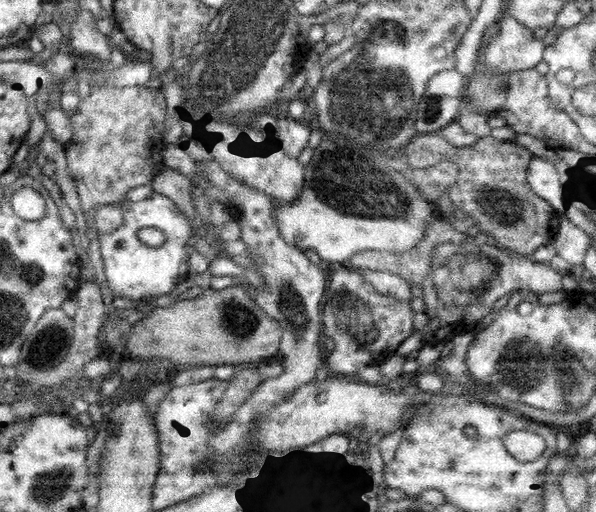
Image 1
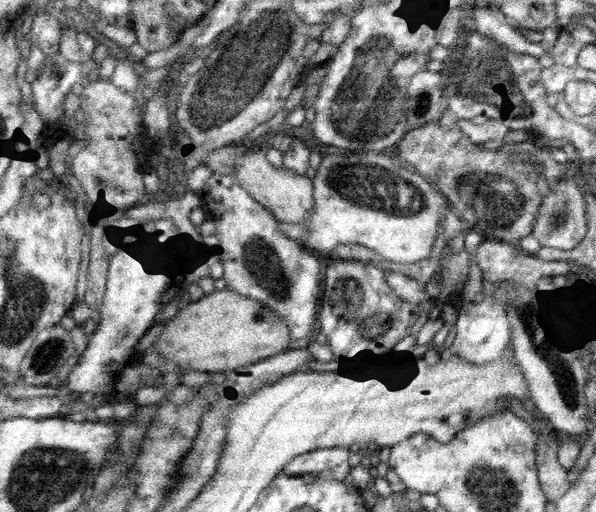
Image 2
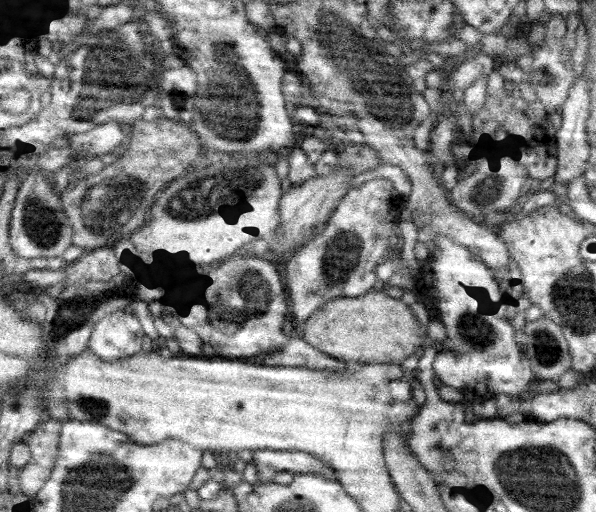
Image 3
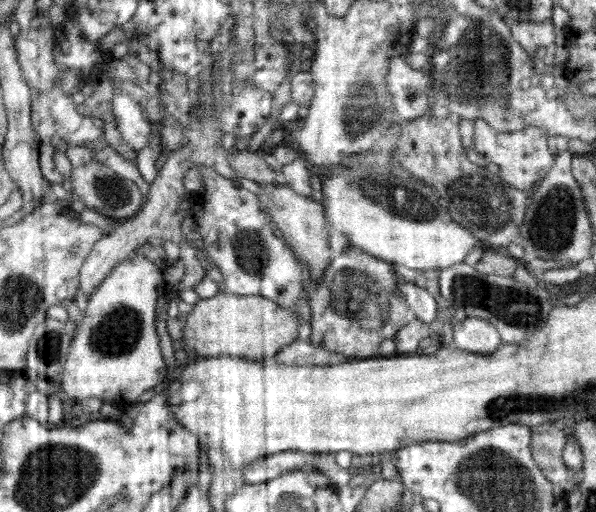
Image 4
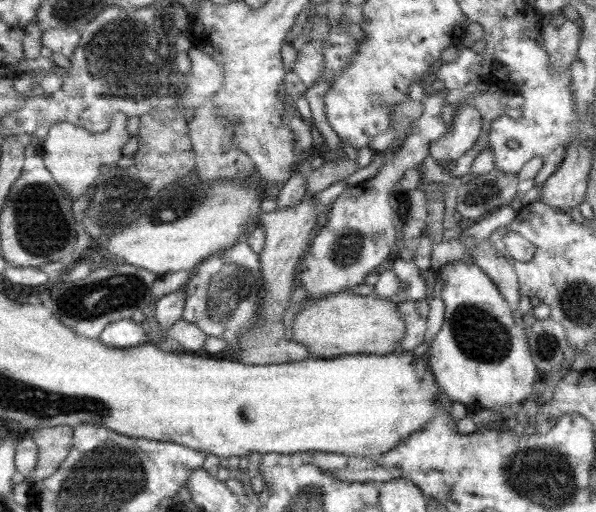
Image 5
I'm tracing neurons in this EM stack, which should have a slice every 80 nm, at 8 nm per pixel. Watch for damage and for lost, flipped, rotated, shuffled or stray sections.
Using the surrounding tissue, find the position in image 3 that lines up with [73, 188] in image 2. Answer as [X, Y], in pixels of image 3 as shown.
[524, 198]

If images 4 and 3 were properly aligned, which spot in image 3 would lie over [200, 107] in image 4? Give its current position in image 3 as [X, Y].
[395, 107]

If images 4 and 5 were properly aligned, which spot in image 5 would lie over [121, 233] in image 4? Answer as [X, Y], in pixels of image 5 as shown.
[474, 233]

